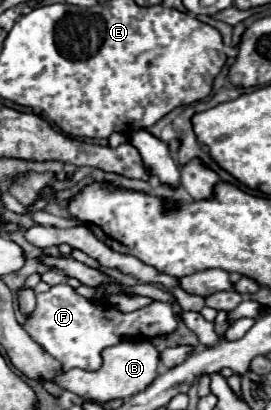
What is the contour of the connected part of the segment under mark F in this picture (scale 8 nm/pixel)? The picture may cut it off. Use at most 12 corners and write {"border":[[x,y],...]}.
{"border":[[60,283],[26,333],[64,369],[96,371],[124,339],[174,333],[164,301],[118,313]]}

